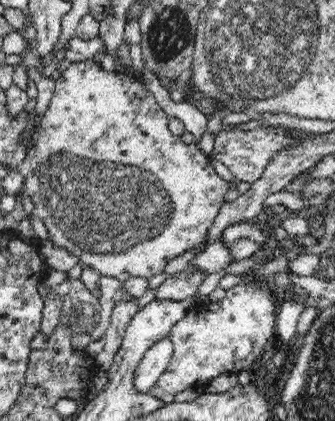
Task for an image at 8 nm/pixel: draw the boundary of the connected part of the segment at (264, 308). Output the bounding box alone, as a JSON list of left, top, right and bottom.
[148,281,275,403]

